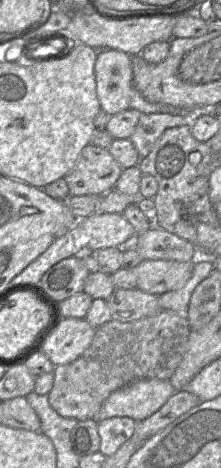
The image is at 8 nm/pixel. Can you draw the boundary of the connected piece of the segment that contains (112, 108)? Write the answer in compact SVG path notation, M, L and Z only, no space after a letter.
M96 50L94 65L100 108L114 115L129 108L133 88L132 56L120 50Z

